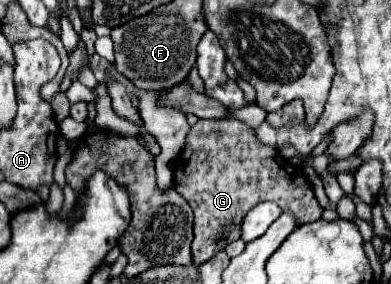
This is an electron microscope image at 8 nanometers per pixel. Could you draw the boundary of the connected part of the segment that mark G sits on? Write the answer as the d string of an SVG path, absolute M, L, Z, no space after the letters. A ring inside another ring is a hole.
M236 118L198 120L190 128L186 148L174 160L172 172L176 192L194 210L194 266L204 264L232 240L238 240L242 236L240 224L244 214L258 202L276 202L284 212L292 212L298 224L316 222L322 216L322 206L318 204L302 166L290 164L280 150L258 144L256 130Z

